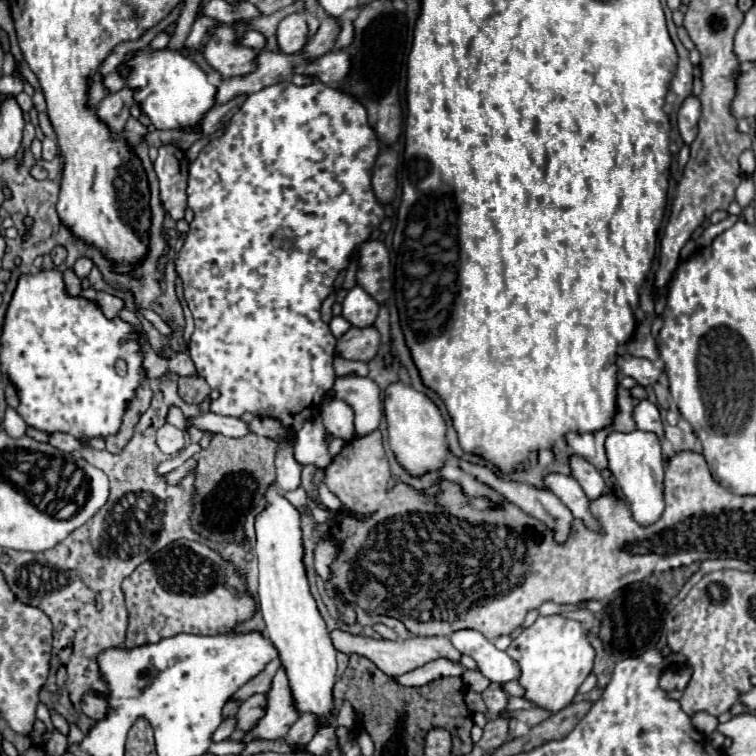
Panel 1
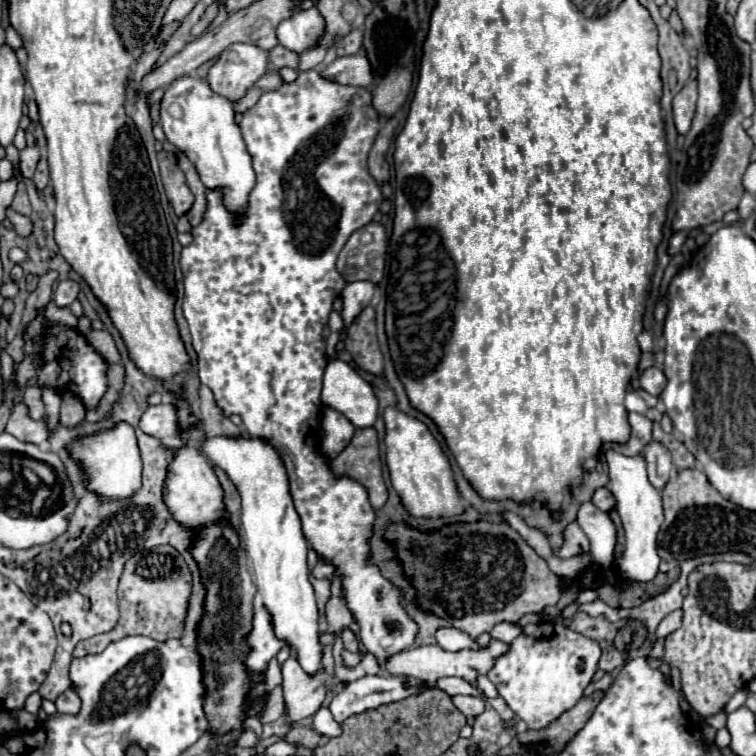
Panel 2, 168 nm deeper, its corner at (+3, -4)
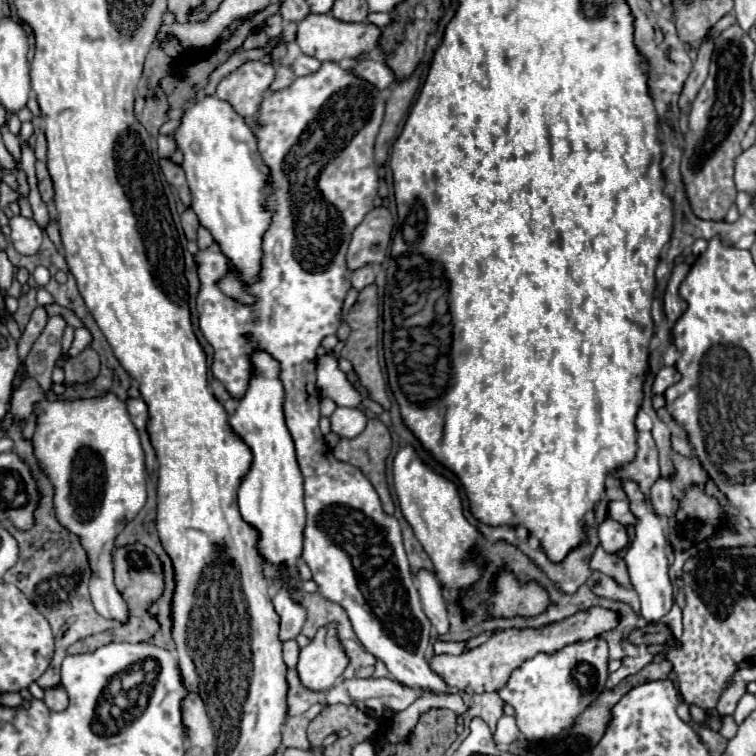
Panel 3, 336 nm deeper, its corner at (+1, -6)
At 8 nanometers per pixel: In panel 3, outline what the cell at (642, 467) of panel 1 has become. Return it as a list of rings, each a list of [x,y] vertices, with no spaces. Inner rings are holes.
[[[626,479],[622,483],[624,493],[630,501],[630,509],[632,515],[636,517],[634,523],[634,541],[630,543],[628,551],[626,551],[626,567],[628,567],[628,575],[630,575],[630,583],[636,589],[636,593],[640,595],[640,603],[642,603],[642,617],[650,623],[658,621],[660,617],[664,617],[670,607],[674,605],[674,595],[672,595],[672,583],[668,577],[668,559],[666,559],[666,537],[664,537],[664,521],[662,517],[658,517],[658,513],[650,507],[650,501],[646,499],[646,495],[640,491],[638,483],[632,479]]]

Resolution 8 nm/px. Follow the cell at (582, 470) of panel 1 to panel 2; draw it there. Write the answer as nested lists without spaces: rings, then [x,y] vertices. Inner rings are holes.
[[[602,487],[602,489],[598,489],[598,491],[594,493],[592,503],[594,503],[600,511],[612,511],[612,509],[616,507],[616,499],[614,499],[614,495],[612,495],[606,487]]]

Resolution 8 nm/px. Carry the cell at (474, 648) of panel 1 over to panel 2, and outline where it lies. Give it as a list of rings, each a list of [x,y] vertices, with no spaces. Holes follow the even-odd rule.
[[[440,627],[436,631],[436,641],[446,651],[460,651],[460,649],[478,649],[480,645],[470,639],[466,633],[454,629],[454,627]]]

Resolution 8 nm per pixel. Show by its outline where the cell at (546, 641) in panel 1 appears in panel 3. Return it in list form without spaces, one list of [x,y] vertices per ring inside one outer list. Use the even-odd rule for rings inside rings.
[[[594,637],[588,641],[566,645],[564,649],[556,653],[538,653],[536,657],[524,661],[524,665],[512,671],[512,677],[508,679],[504,689],[498,691],[498,695],[514,707],[518,729],[528,739],[548,739],[548,737],[558,735],[562,729],[572,727],[574,719],[604,691],[606,679],[608,679],[608,645],[604,639]]]

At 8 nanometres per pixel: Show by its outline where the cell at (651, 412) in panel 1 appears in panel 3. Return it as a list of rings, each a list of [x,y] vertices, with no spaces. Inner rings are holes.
[[[660,477],[652,489],[650,489],[650,503],[654,507],[654,511],[662,517],[668,517],[672,515],[674,507],[676,507],[676,501],[674,501],[674,495],[672,495],[672,485],[666,477]]]

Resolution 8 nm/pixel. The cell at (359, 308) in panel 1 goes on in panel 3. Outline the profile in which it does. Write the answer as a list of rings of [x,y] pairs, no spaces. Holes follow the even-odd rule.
[[[370,265],[368,267],[362,267],[362,269],[356,269],[352,273],[352,287],[356,291],[362,291],[364,287],[368,287],[368,285],[374,283],[374,277],[376,277],[376,273],[374,273],[374,269]]]

